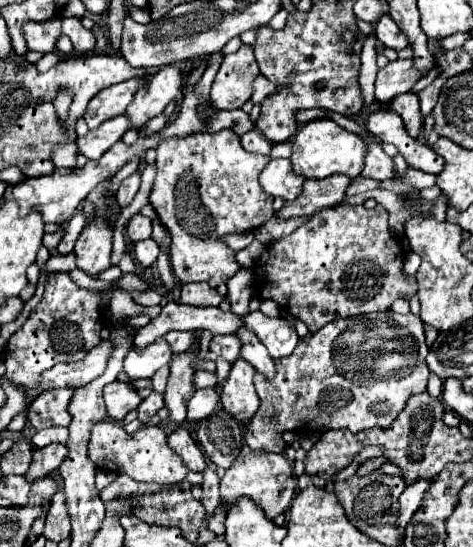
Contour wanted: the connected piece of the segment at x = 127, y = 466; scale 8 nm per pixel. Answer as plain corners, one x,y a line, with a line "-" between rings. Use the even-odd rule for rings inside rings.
104,420
104,422
98,422
94,424
92,428
92,436
90,436
90,442
88,442
88,456
90,460
100,468
100,470
108,470
108,472
114,472
114,474
128,474
132,480
136,482
156,482
160,486
172,486
172,484
178,484
186,478
186,474
190,472
184,464
182,464
182,458
170,450
170,446
166,444
166,432
160,428
160,426
142,426
140,430
136,430
134,434
126,434
126,430
122,428
120,422
114,422
114,420

